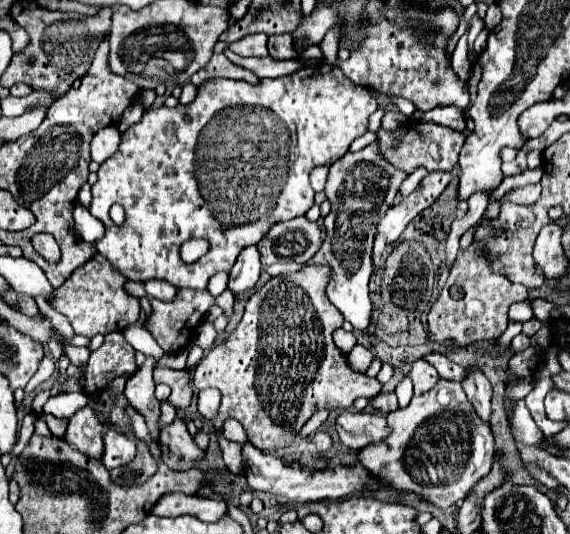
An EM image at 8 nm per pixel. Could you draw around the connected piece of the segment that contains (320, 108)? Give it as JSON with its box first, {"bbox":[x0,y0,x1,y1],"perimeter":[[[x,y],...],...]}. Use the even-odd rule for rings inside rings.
{"bbox":[90,63,378,289],"perimeter":[[[320,63],[320,65],[312,65],[312,67],[302,67],[292,75],[286,77],[278,77],[278,79],[262,79],[260,85],[250,85],[246,81],[232,81],[232,79],[210,79],[206,81],[200,89],[196,99],[190,105],[176,105],[174,109],[168,107],[160,107],[160,109],[150,109],[144,113],[144,117],[128,127],[128,131],[122,135],[120,147],[118,151],[106,159],[100,169],[98,169],[98,181],[92,185],[92,203],[90,203],[90,213],[94,217],[98,217],[104,223],[104,237],[98,239],[96,247],[98,253],[102,253],[126,279],[132,281],[148,281],[148,279],[164,279],[168,283],[172,283],[174,287],[190,287],[190,289],[206,289],[208,287],[208,279],[220,271],[230,271],[232,263],[236,263],[236,257],[240,255],[240,251],[246,245],[256,245],[266,233],[268,229],[278,223],[278,221],[286,221],[298,215],[306,215],[306,211],[312,207],[314,203],[314,191],[310,187],[308,175],[314,167],[318,165],[332,165],[336,159],[340,159],[350,143],[366,133],[368,127],[368,117],[378,109],[378,99],[374,97],[374,91],[370,87],[364,85],[356,85],[352,83],[336,65],[328,65],[328,63]],[[114,203],[120,203],[126,211],[126,221],[122,225],[114,225],[108,211]],[[194,237],[204,237],[210,241],[210,251],[196,263],[188,265],[180,259],[180,245],[188,239]]]}

